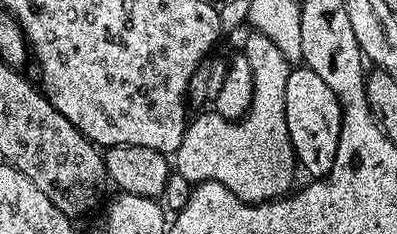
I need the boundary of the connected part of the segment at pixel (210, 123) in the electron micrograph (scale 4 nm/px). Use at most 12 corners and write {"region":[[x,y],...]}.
{"region":[[270,38],[242,47],[254,77],[241,120],[204,110],[174,168],[247,204],[293,191],[284,117],[290,63]]}

